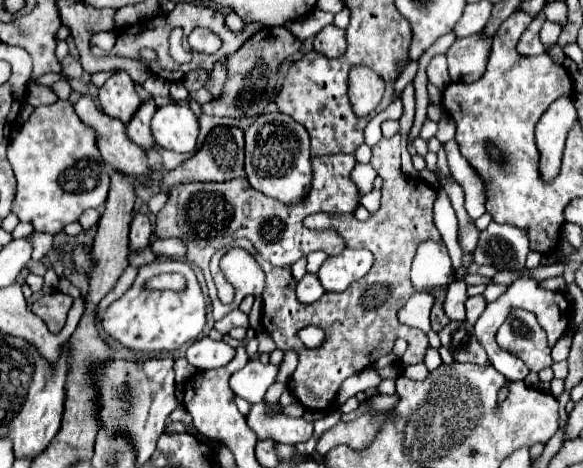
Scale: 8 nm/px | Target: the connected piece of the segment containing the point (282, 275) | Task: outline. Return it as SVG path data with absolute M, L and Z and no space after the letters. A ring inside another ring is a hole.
M400 135L392 139L382 139L372 147L372 167L384 179L380 209L370 215L368 221L358 221L352 213L312 213L304 219L304 225L310 229L334 229L342 235L346 247L362 247L374 253L374 265L364 279L354 281L342 293L324 293L316 303L302 305L294 293L294 277L290 267L274 267L264 261L248 239L238 239L230 247L246 249L258 265L264 269L266 287L264 287L263 327L276 341L280 351L296 351L298 367L290 379L290 391L298 403L306 409L324 411L336 399L336 391L342 381L380 357L388 355L394 341L404 337L408 341L408 351L402 357L402 363L420 363L428 349L428 337L424 331L402 325L396 317L400 307L410 299L414 287L410 283L410 265L420 243L434 239L438 241L438 229L432 219L432 207L438 197L436 189L424 183L418 177L406 177L400 169ZM306 325L318 325L326 331L324 343L318 349L306 349L304 343L296 337L296 331Z

